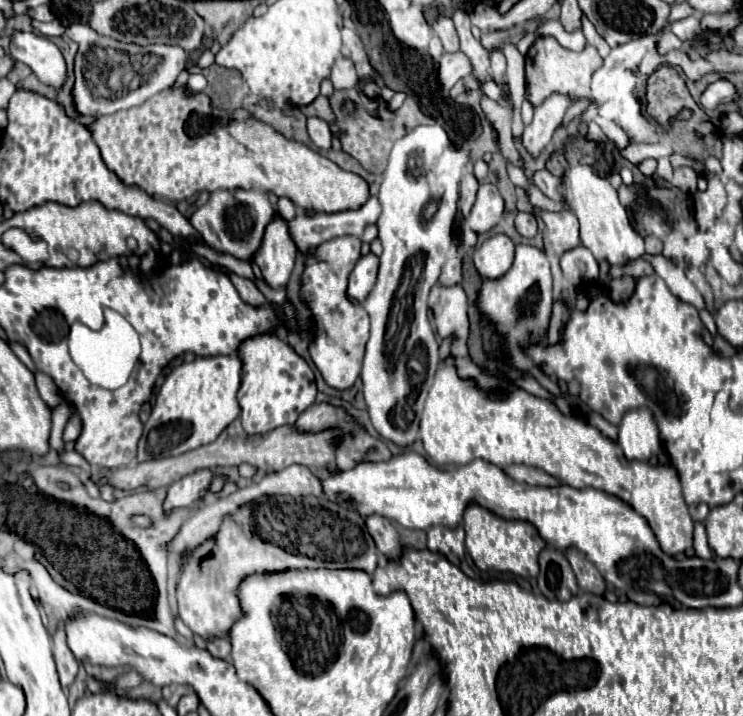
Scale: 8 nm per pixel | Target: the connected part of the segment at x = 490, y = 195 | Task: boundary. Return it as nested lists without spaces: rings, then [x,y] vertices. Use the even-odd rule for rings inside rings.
[[[482,184],[478,190],[476,204],[468,216],[468,224],[474,232],[488,232],[498,224],[504,214],[504,200],[496,184]]]

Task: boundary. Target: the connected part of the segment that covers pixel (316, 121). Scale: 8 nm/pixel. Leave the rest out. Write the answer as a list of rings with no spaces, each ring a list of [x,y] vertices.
[[[310,116],[310,118],[308,118],[308,132],[310,132],[312,142],[314,142],[318,148],[330,150],[330,146],[332,146],[332,132],[330,132],[330,128],[328,128],[328,124],[326,124],[324,120]]]

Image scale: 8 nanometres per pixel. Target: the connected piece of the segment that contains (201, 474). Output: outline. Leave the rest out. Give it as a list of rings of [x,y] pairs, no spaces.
[[[204,468],[204,470],[196,470],[192,474],[176,480],[168,488],[164,508],[166,510],[170,510],[170,508],[188,508],[190,504],[194,504],[198,498],[202,498],[208,492],[210,478],[212,478],[212,470]]]

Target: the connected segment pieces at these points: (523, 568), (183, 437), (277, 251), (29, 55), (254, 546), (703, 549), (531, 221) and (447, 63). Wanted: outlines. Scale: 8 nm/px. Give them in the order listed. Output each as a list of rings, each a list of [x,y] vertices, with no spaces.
[[[470,504],[463,515],[465,549],[472,556],[474,564],[486,572],[510,572],[514,576],[536,576],[538,574],[538,554],[546,546],[538,530],[530,522],[504,520],[490,510]]]
[[[236,354],[196,356],[196,360],[176,366],[160,386],[152,414],[144,424],[144,434],[138,442],[138,462],[178,456],[214,442],[214,438],[240,416],[236,400],[238,382],[240,362]]]
[[[276,216],[268,224],[262,246],[254,256],[254,262],[262,270],[262,278],[270,288],[276,290],[288,284],[296,254],[298,248],[288,234],[288,224],[280,216]]]
[[[14,32],[10,42],[10,54],[30,66],[42,84],[54,90],[62,88],[66,82],[66,60],[58,46],[46,36],[34,32]]]
[[[260,496],[250,506],[240,506],[234,514],[226,516],[214,538],[202,542],[190,552],[190,558],[180,566],[176,580],[178,612],[182,622],[202,640],[228,638],[232,624],[242,616],[238,598],[240,582],[250,574],[276,574],[284,570],[364,570],[368,574],[378,566],[378,552],[370,534],[366,534],[364,518],[346,506],[334,504],[326,498],[316,496]]]
[[[695,523],[693,534],[693,546],[696,556],[703,559],[710,559],[712,556],[711,549],[708,544],[706,531],[703,523]]]
[[[519,211],[515,218],[515,227],[520,236],[532,238],[538,232],[538,225],[535,217],[528,212]]]
[[[456,52],[456,54],[442,54],[438,62],[438,84],[442,92],[448,92],[458,80],[466,78],[472,74],[472,66],[466,54]]]

